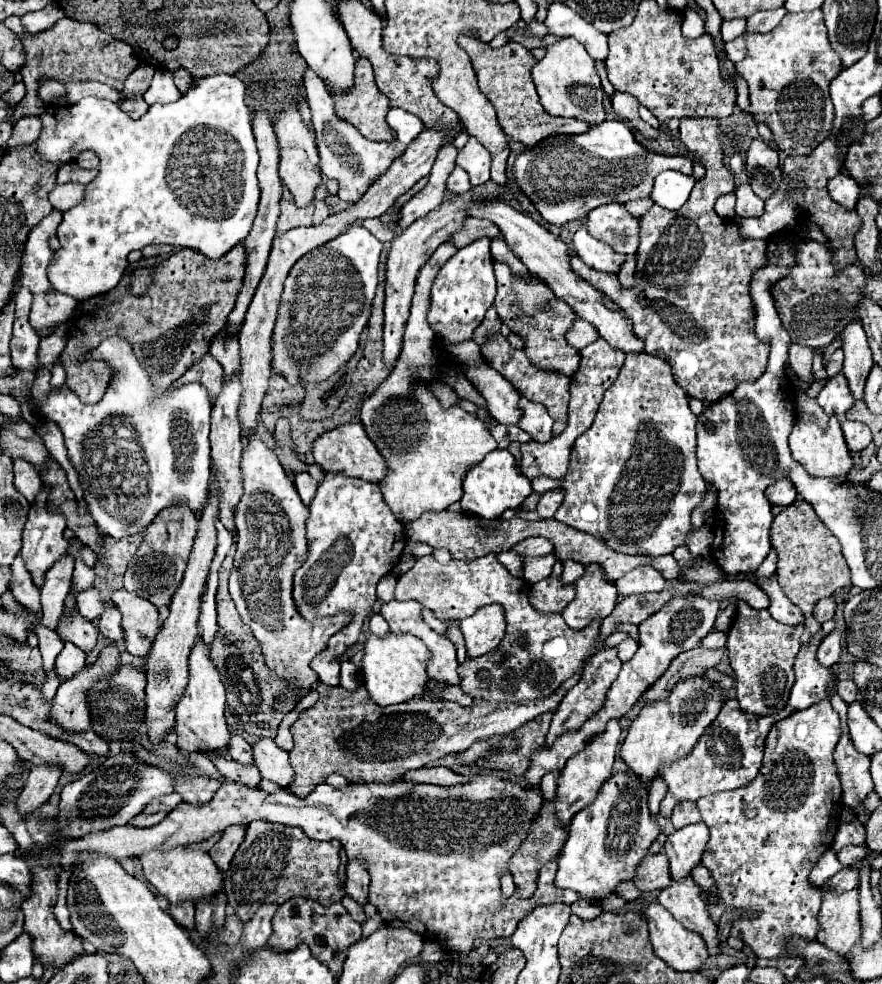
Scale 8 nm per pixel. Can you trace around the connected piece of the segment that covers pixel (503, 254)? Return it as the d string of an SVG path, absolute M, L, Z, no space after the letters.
M498 236L498 238L492 240L492 258L494 258L496 262L508 264L510 270L516 272L516 274L522 274L522 276L528 274L528 268L526 268L526 266L522 264L522 260L508 248L508 244L504 242L502 236Z

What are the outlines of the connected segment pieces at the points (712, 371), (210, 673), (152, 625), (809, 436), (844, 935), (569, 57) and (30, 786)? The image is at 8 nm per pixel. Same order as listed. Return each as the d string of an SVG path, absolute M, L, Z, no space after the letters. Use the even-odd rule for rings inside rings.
M682 118L680 140L684 142L686 150L694 154L694 158L698 158L706 166L706 176L700 182L696 182L688 202L678 212L670 212L670 210L664 210L662 206L654 206L650 208L646 216L642 216L640 248L636 252L638 266L636 266L634 290L624 290L618 284L616 276L588 268L578 256L572 256L572 268L574 272L578 272L578 276L582 276L586 282L602 290L612 302L616 302L626 312L626 316L634 322L634 334L644 340L646 352L666 360L672 366L678 386L684 388L688 396L700 398L704 402L714 402L734 392L740 382L758 380L764 374L766 364L768 364L770 344L760 342L754 334L756 310L750 298L752 274L758 268L766 266L766 256L764 256L766 240L744 238L734 218L730 220L720 218L714 212L714 202L722 194L734 190L734 178L722 162L718 120ZM682 352L686 354L686 358L680 356Z
M198 640L190 654L190 682L176 706L176 748L186 754L202 752L226 752L230 742L230 730L224 720L226 688L218 676L214 662L210 660L210 648Z
M126 590L114 592L112 602L122 612L126 652L130 652L132 656L146 658L150 654L158 630L162 628L158 610L148 600L142 600Z
M836 416L830 418L828 432L822 432L818 422L796 420L794 430L790 434L790 450L792 450L794 460L798 460L804 466L804 470L816 478L836 478L838 482L842 482L848 478L850 470L854 468L850 450L846 446L846 440L844 440L844 434L842 434L842 428Z
M858 890L834 894L822 892L822 908L818 914L820 930L816 940L842 956L860 940L860 906Z
M562 38L558 44L546 48L546 56L534 66L532 80L540 96L540 104L550 116L578 118L590 126L606 120L604 110L604 90L596 72L596 60L586 52L586 48L576 42L576 38Z
M32 766L26 784L16 800L20 816L30 816L30 812L38 810L44 802L50 800L58 778L60 778L58 766Z

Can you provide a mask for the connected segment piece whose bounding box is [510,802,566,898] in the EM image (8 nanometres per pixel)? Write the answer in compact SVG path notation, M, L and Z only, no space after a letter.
M544 802L536 820L530 824L530 832L528 832L526 840L516 848L514 856L510 858L510 872L512 872L514 884L516 884L516 892L514 892L516 898L534 896L540 868L560 854L560 848L564 842L566 842L566 828L562 828L554 816L554 802Z

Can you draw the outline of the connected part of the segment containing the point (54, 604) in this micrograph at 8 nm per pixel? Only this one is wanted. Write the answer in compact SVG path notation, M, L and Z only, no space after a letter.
M70 556L62 558L54 568L50 568L46 576L46 584L40 590L42 604L42 624L50 630L58 626L58 620L64 610L64 598L70 592L74 560Z

